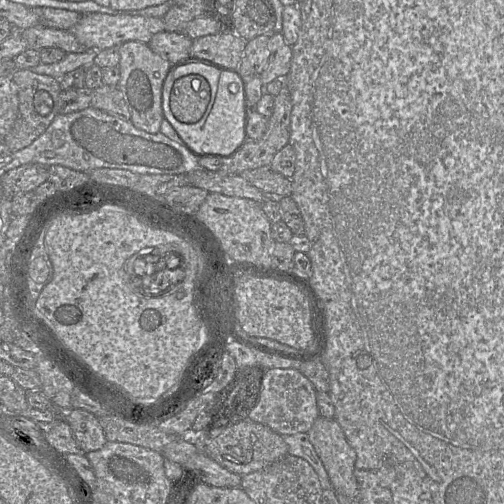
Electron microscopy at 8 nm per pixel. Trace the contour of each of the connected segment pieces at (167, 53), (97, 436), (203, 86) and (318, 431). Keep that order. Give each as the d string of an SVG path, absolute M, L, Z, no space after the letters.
M159 32L148 42L153 52L167 59L172 65L190 57L193 40L185 33Z
M72 407L65 412L65 420L70 425L73 437L83 453L99 450L107 443L98 417L94 414Z
M187 75L175 81L170 94L170 110L175 119L195 124L203 116L210 100L210 86L199 75Z
M319 416L307 432L309 441L322 461L336 494L342 494L359 503L359 486L354 474L356 452L349 445L344 432L335 419Z

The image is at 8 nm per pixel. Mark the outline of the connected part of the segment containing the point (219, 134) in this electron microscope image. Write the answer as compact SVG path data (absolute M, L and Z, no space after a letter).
M235 71L220 72L215 101L200 133L200 138L204 138L204 144L200 146L209 148L209 152L201 150L193 153L194 155L211 154L218 157L230 157L246 141L245 83Z

